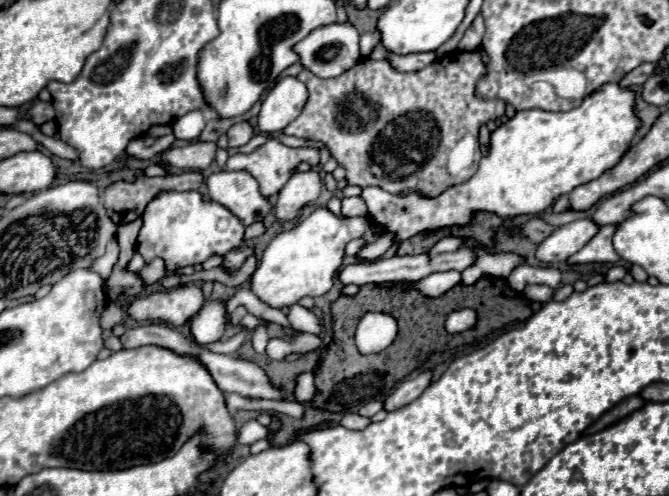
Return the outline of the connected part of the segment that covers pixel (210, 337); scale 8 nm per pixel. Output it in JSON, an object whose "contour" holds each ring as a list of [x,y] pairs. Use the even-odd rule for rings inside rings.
{"contour":[[[208,301],[198,315],[190,321],[190,331],[196,339],[196,343],[214,343],[224,335],[224,329],[228,325],[226,317],[226,305],[224,301]]]}

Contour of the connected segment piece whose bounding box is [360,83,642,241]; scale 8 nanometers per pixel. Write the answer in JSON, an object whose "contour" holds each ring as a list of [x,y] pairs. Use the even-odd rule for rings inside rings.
{"contour":[[[608,83],[588,95],[582,105],[566,113],[550,113],[542,109],[528,109],[516,113],[510,121],[500,125],[490,135],[490,155],[480,161],[476,175],[462,185],[446,189],[434,199],[426,199],[418,193],[392,195],[380,187],[366,187],[360,197],[366,201],[374,223],[382,225],[386,231],[396,233],[396,241],[404,241],[406,237],[414,237],[422,231],[434,231],[450,225],[466,225],[472,219],[474,211],[490,211],[500,217],[516,217],[526,213],[538,215],[544,213],[560,195],[570,193],[574,187],[588,183],[600,177],[604,171],[612,169],[624,157],[640,127],[642,121],[636,113],[636,93],[628,87],[620,87],[618,83]]]}

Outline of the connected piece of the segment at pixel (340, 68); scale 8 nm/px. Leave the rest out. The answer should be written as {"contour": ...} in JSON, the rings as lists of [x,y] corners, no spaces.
{"contour":[[[332,23],[332,25],[324,25],[324,27],[318,27],[316,31],[312,31],[306,39],[296,43],[294,51],[300,55],[300,63],[308,71],[312,71],[314,75],[318,75],[318,77],[338,77],[340,73],[344,73],[352,65],[356,65],[356,61],[360,61],[358,39],[360,39],[360,35],[358,35],[354,25]]]}

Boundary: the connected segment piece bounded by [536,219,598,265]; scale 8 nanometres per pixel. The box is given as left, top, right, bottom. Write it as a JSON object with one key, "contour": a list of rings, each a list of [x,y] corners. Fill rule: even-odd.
{"contour":[[[578,219],[556,229],[550,237],[546,237],[538,249],[536,259],[544,265],[556,265],[566,261],[570,255],[580,251],[598,231],[598,225],[592,219]]]}

